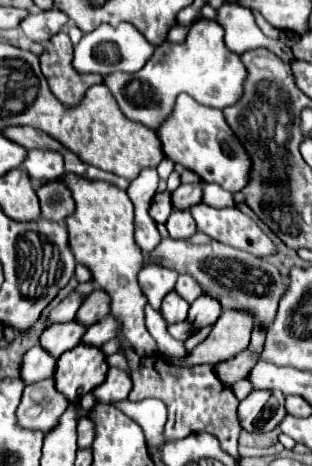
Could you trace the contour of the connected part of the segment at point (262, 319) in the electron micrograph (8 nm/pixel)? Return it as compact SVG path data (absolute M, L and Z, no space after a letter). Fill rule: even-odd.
M196 233L190 239L174 241L174 239L162 239L156 247L156 251L150 251L144 255L144 267L148 263L160 263L162 267L172 267L178 275L186 273L192 275L200 287L204 287L204 295L212 295L212 299L220 299L220 305L224 311L252 311L254 327L268 327L272 325L272 319L276 317L276 307L284 295L286 281L282 279L280 271L270 265L268 261L262 261L260 257L248 255L246 251L240 251L236 247L224 245L214 241L212 237L204 233Z

